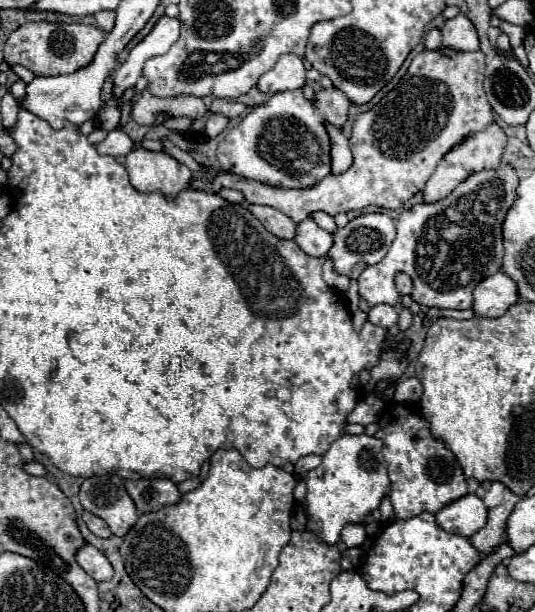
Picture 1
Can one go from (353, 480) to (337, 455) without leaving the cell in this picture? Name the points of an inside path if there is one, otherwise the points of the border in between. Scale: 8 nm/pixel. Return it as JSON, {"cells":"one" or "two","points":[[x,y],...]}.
{"cells":"one","points":[[347,467]]}

